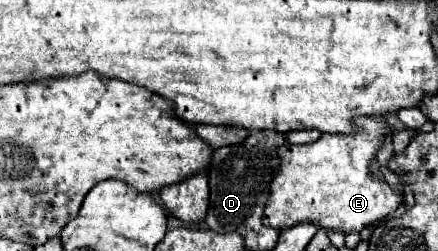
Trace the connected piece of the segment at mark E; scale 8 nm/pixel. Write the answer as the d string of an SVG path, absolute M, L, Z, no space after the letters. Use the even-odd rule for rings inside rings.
M356 116L354 130L350 134L322 134L318 142L302 146L284 144L278 150L280 166L276 168L276 176L270 182L270 196L262 220L276 230L292 228L302 222L312 222L322 230L338 230L342 234L350 234L360 232L368 224L392 214L400 206L402 196L398 196L388 184L378 182L370 176L370 162L376 158L376 152L382 146L386 132L390 132L390 126L386 124L384 118Z

